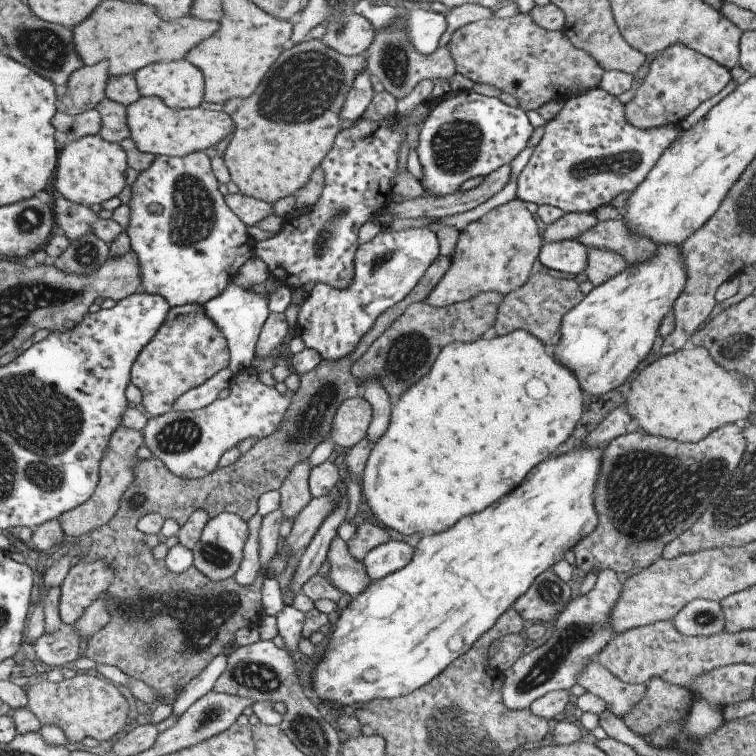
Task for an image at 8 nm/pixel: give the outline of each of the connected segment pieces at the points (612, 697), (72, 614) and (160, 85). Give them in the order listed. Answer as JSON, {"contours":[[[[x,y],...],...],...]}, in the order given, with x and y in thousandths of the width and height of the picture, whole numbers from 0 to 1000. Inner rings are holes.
{"contours":[[[[787,870],[772,880],[762,905],[796,923],[802,938],[816,948],[828,946],[849,925],[854,911],[852,903],[821,902]]],[[[135,742],[91,743],[86,765],[77,775],[77,813],[83,827],[95,827],[107,811],[144,775],[151,753]]],[[[247,78],[233,81],[213,81],[187,89],[176,98],[183,123],[187,128],[208,128],[218,140],[228,144],[254,144],[263,142],[269,124],[269,102],[266,94],[258,90]]]]}

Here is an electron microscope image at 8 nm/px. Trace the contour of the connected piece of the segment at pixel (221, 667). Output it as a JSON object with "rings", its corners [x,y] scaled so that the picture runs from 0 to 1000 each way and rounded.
{"rings":[[[290,864],[239,910],[228,931],[228,946],[237,950],[261,923],[280,913],[284,899],[298,886],[299,866]]]}

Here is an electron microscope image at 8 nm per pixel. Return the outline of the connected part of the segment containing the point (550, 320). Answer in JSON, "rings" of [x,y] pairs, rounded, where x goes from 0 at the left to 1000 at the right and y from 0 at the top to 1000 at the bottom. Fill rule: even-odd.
{"rings":[[[722,361],[701,362],[696,374],[667,389],[659,401],[652,430],[655,442],[667,443],[689,434],[712,447],[728,463],[738,454],[741,421],[770,394],[766,377],[758,369],[733,368]]]}

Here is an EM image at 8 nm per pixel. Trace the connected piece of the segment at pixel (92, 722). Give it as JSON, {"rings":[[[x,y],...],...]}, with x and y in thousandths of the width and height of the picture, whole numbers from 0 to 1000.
{"rings":[[[120,888],[74,903],[54,898],[34,910],[33,915],[37,926],[34,937],[46,946],[53,960],[74,960],[86,972],[91,988],[104,988],[106,979],[112,974],[126,976],[130,981],[144,979],[168,955],[171,934],[157,911],[144,898],[128,897]]]}

